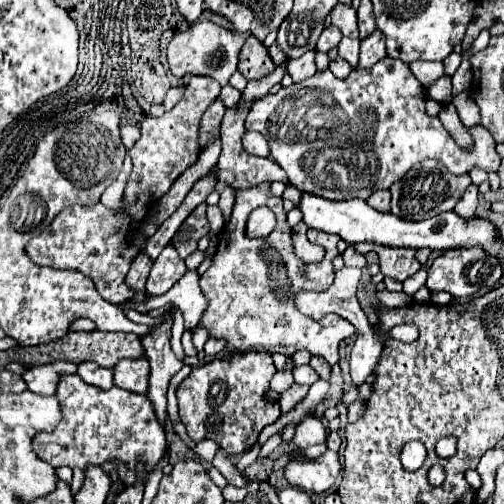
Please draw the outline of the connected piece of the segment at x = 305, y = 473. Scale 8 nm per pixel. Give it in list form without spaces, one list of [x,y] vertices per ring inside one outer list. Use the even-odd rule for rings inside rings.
[[[325,451],[317,459],[303,459],[303,461],[299,461],[299,455],[297,455],[293,461],[285,465],[285,479],[289,481],[289,485],[305,493],[323,493],[335,483],[339,471],[341,471],[341,465],[339,465],[339,455],[335,451]]]

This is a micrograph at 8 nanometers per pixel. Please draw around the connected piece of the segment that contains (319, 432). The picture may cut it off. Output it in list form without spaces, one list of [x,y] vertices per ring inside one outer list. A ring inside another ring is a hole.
[[[307,417],[299,423],[297,431],[295,431],[295,437],[293,437],[293,443],[299,447],[299,449],[305,449],[309,445],[319,445],[319,443],[325,443],[325,437],[327,437],[327,429],[325,425],[321,423],[321,419],[317,417]]]

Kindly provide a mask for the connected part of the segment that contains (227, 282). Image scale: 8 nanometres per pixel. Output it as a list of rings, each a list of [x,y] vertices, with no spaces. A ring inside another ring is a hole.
[[[259,183],[249,189],[239,189],[229,221],[219,235],[219,247],[211,261],[211,267],[201,275],[201,291],[205,293],[209,307],[199,325],[211,331],[211,337],[227,339],[229,349],[275,349],[295,347],[307,349],[313,355],[325,357],[333,367],[339,361],[337,347],[345,337],[355,333],[355,327],[343,317],[323,317],[319,321],[305,317],[293,305],[293,295],[301,289],[325,291],[333,283],[333,257],[337,257],[337,235],[319,235],[319,243],[325,249],[325,257],[319,263],[305,263],[295,257],[291,229],[285,219],[283,199],[275,197],[269,189],[271,183]],[[269,207],[277,215],[277,227],[265,239],[249,239],[245,235],[245,223],[253,209]]]

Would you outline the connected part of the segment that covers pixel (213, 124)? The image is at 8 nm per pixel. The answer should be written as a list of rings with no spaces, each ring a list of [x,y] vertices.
[[[219,99],[205,111],[205,115],[201,119],[201,141],[199,141],[201,143],[201,149],[207,147],[207,143],[215,135],[219,135],[219,123],[223,119],[223,111],[225,111],[225,105]]]

